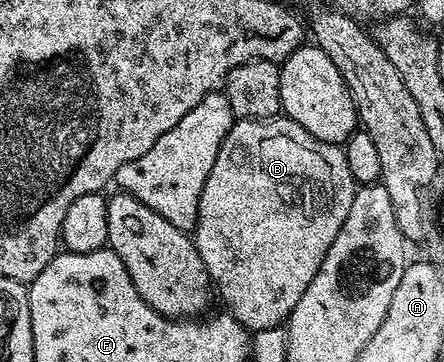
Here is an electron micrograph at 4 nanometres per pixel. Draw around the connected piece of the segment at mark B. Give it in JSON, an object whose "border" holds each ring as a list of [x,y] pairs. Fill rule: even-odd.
{"border":[[[286,115],[267,117],[263,121],[236,120],[217,151],[217,159],[213,159],[213,171],[209,171],[209,179],[205,179],[203,184],[197,223],[193,230],[193,240],[201,255],[201,263],[205,263],[205,271],[211,276],[218,300],[220,297],[227,304],[224,305],[226,312],[232,313],[248,331],[280,328],[291,316],[293,307],[297,307],[301,295],[305,295],[305,287],[313,283],[313,275],[317,275],[329,247],[333,247],[333,239],[337,239],[337,231],[341,231],[341,223],[345,223],[345,215],[349,215],[349,207],[353,207],[356,188],[357,183],[349,171],[343,149],[324,141],[315,141],[313,135],[301,127],[301,123]]]}

